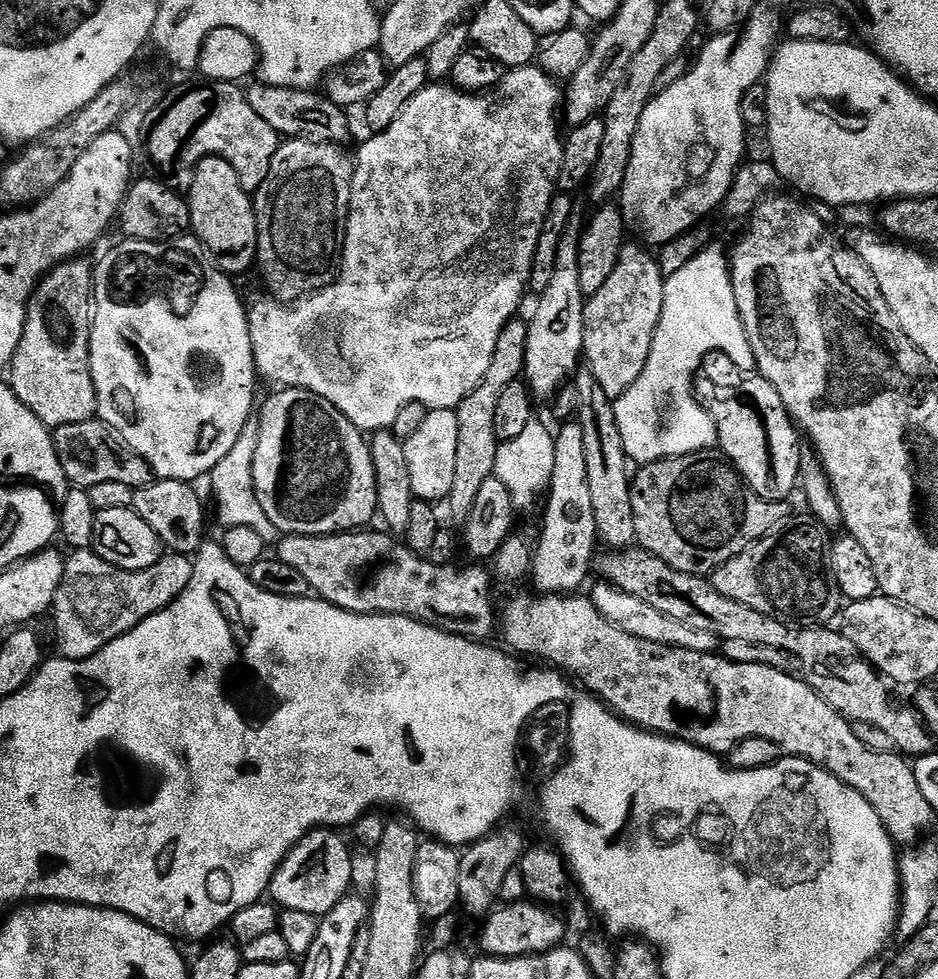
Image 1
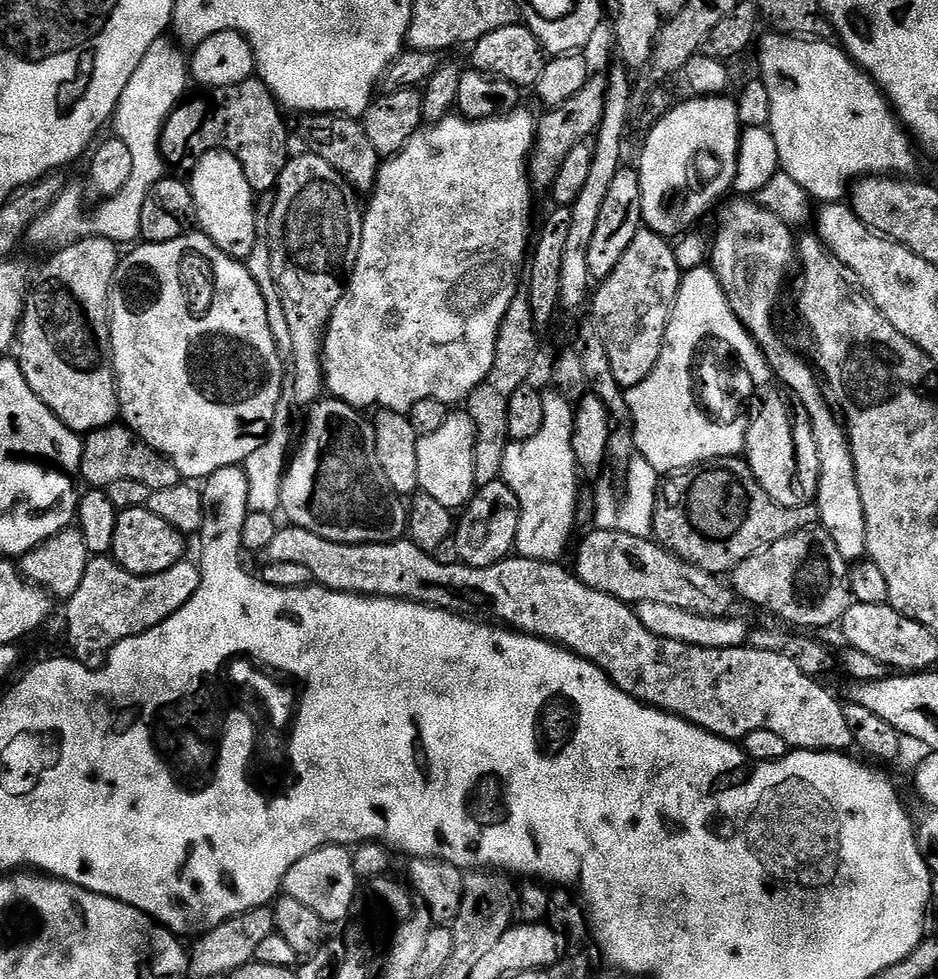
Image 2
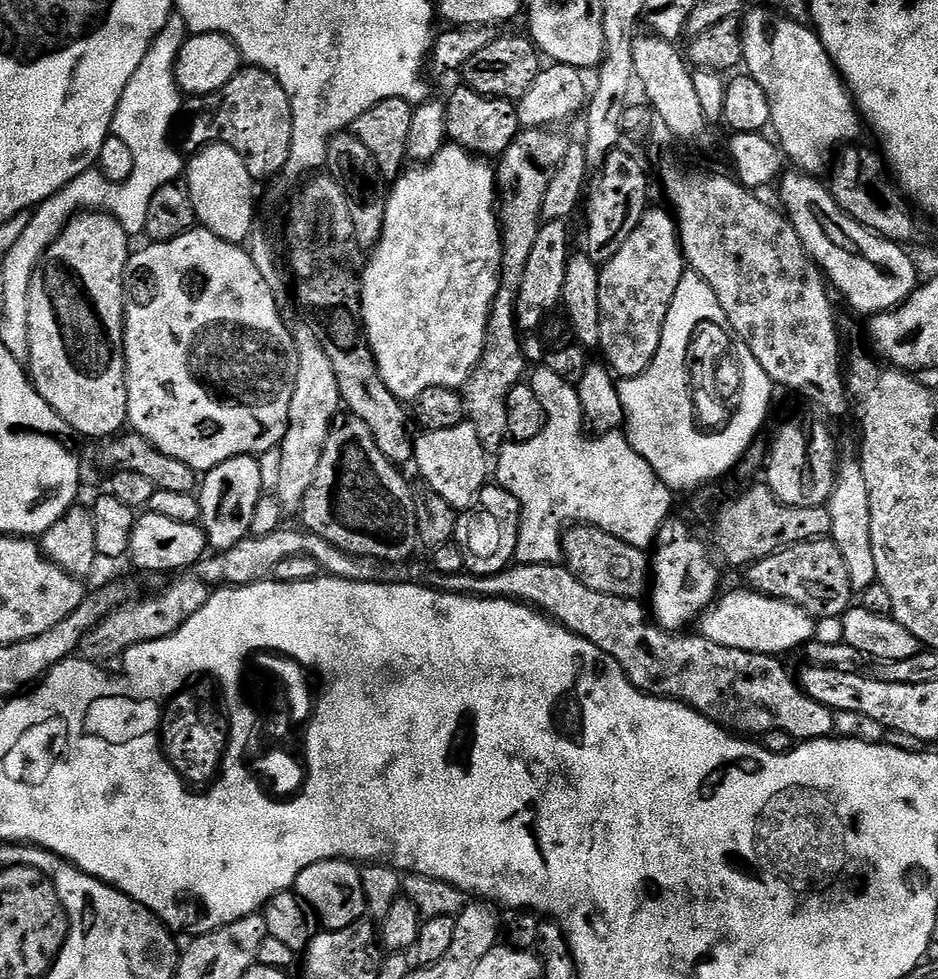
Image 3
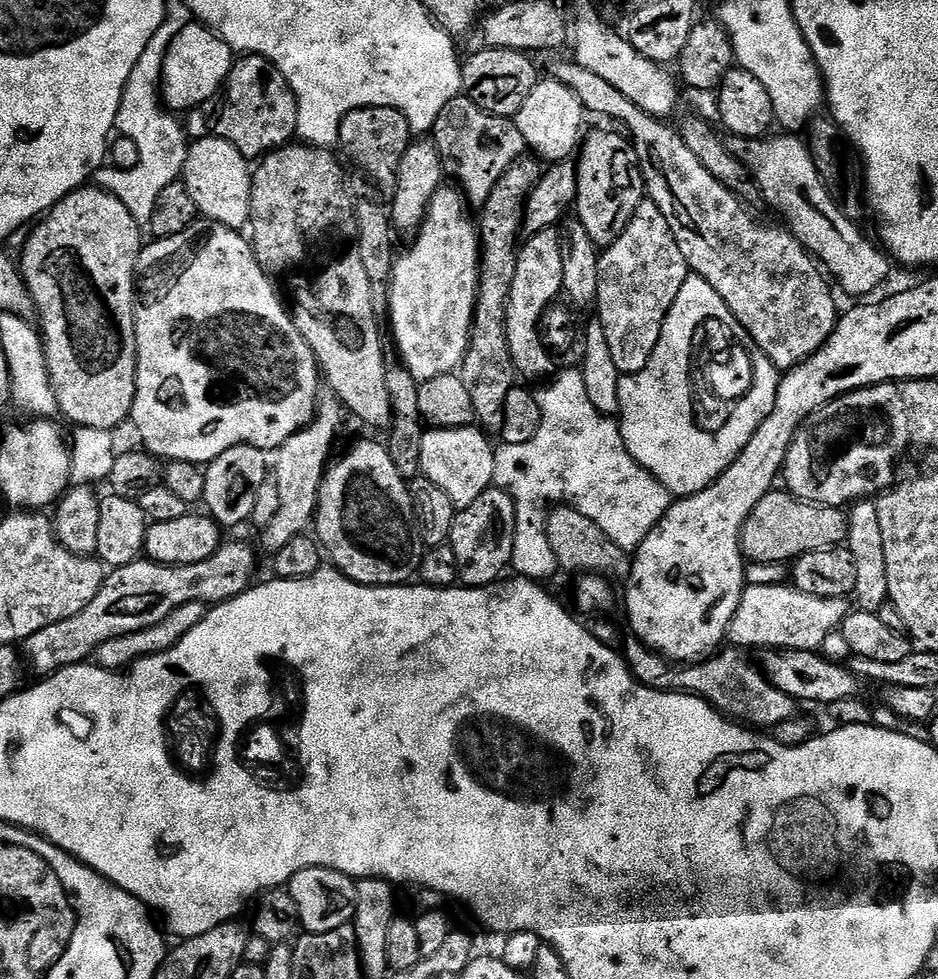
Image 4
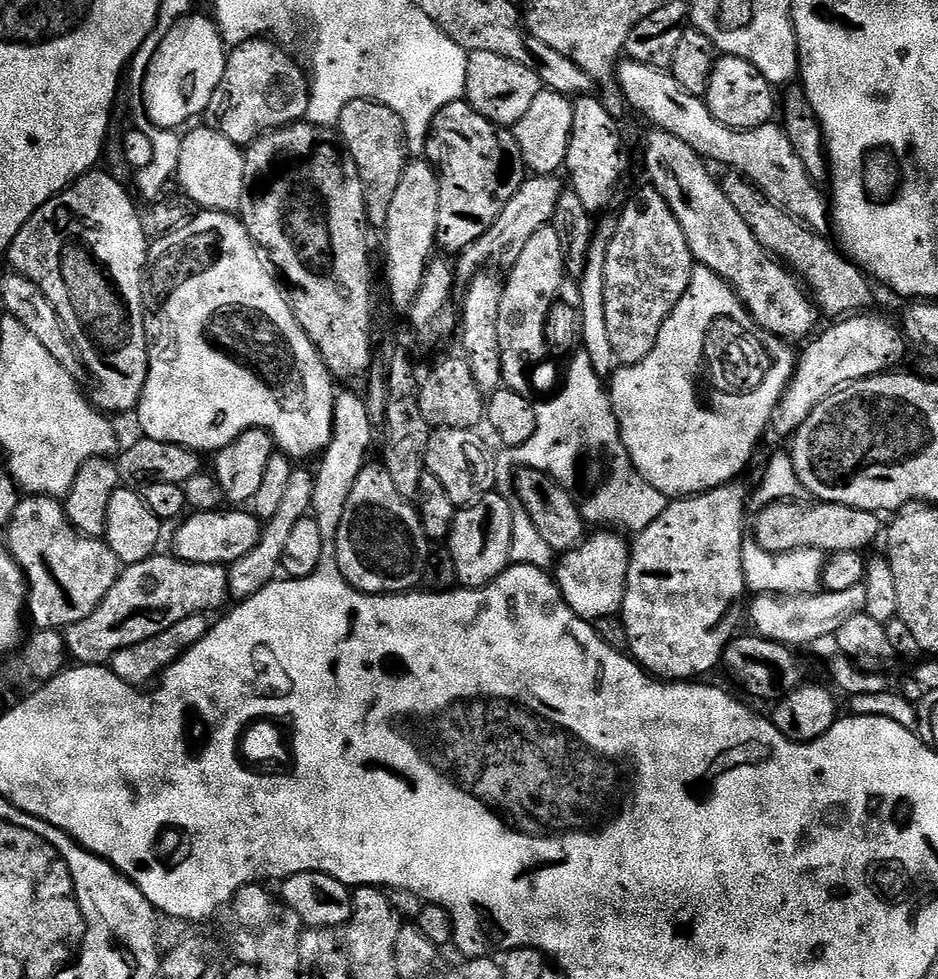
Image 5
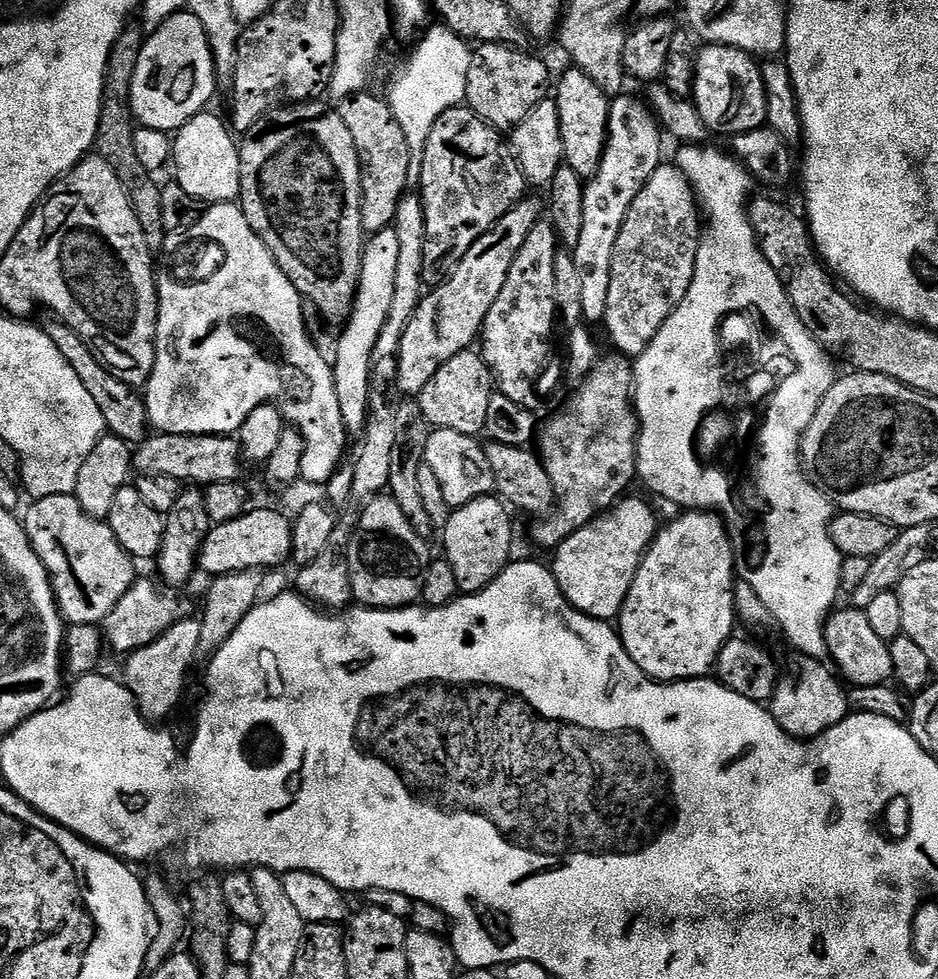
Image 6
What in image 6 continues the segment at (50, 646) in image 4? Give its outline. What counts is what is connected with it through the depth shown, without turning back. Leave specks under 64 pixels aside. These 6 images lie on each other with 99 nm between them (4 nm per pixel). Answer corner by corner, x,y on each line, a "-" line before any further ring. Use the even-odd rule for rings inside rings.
137,579
122,596
118,606
114,606
114,610
110,610
108,617
102,621
102,635
111,651
113,648
116,652
124,652
123,654
136,652
142,646
154,643
163,632
170,630
170,626
189,615
177,589
153,580

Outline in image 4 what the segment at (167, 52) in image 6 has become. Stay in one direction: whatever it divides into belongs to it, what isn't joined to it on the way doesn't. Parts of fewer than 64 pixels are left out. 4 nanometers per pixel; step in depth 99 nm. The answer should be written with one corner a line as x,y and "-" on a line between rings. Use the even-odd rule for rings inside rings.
199,22
188,24
186,30
182,30
182,34
170,42
170,50
162,66
160,90
165,105
176,114
207,105
223,89
233,63
234,49
223,38

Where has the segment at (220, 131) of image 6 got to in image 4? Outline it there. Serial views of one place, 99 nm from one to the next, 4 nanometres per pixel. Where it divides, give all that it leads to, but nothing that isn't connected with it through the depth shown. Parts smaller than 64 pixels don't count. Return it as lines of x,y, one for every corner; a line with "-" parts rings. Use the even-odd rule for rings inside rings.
208,134
189,147
182,183
190,190
190,198
194,198
196,211
203,219
240,230
250,220
252,175
249,161
233,144

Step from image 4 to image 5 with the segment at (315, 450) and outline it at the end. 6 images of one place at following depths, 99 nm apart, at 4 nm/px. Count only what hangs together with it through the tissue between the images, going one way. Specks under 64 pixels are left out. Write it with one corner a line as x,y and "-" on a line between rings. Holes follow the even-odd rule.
304,466
297,467
290,474
290,483
286,486
286,494
282,497
278,514
274,514
274,518
270,518
263,525
258,546
254,546
250,554
238,558
238,562
227,565
228,595
233,601
249,600
254,594
261,592
267,584
277,579
281,571
282,549
286,546
292,527
297,522
302,522
304,516
309,515
314,498
315,480
316,477
311,471
308,473

